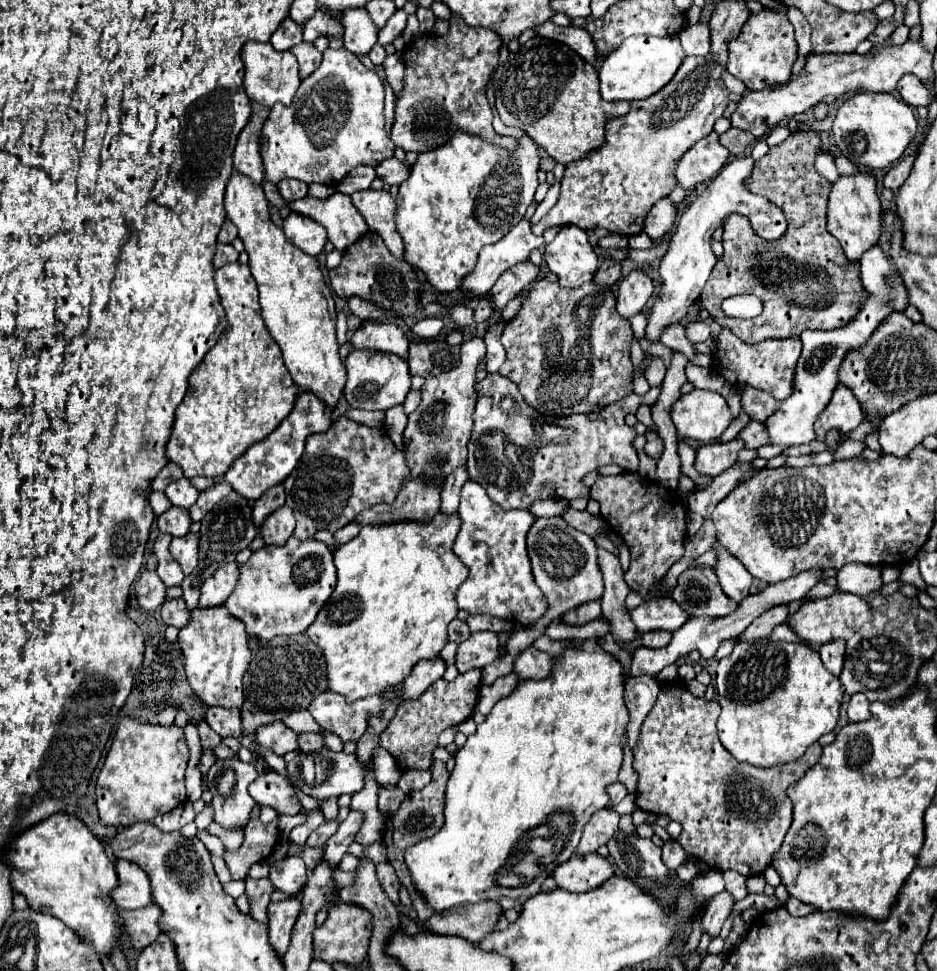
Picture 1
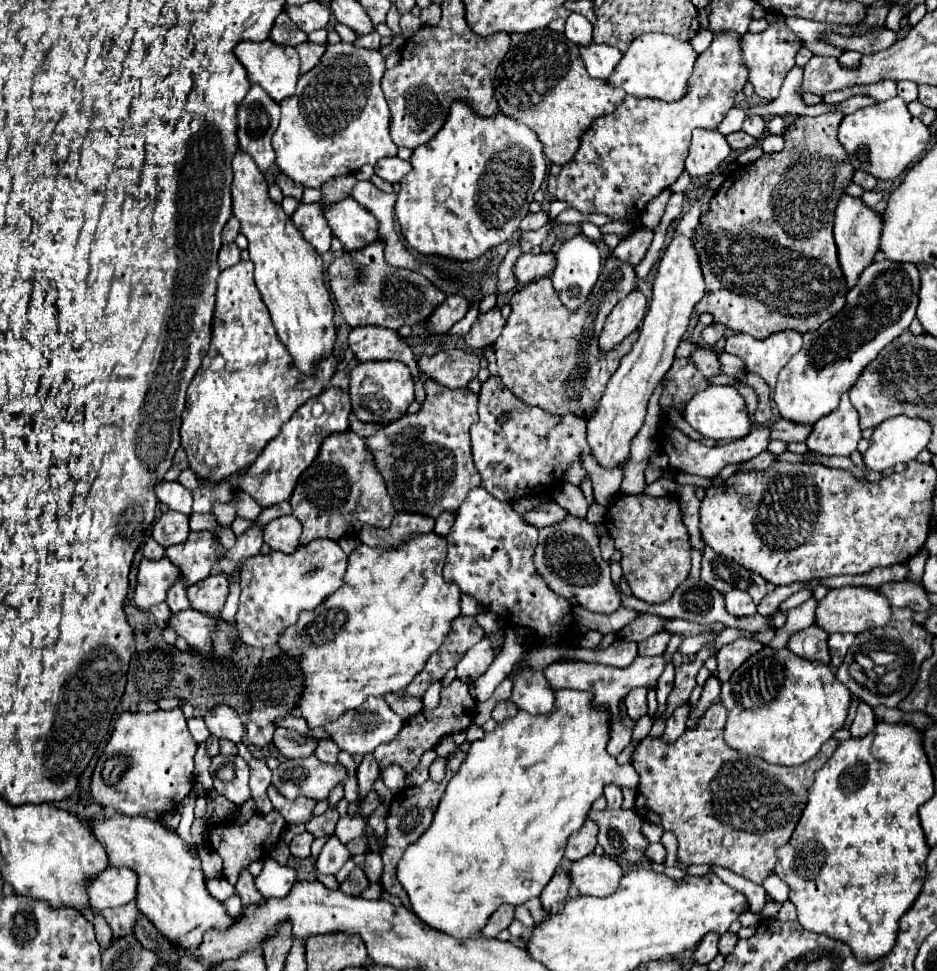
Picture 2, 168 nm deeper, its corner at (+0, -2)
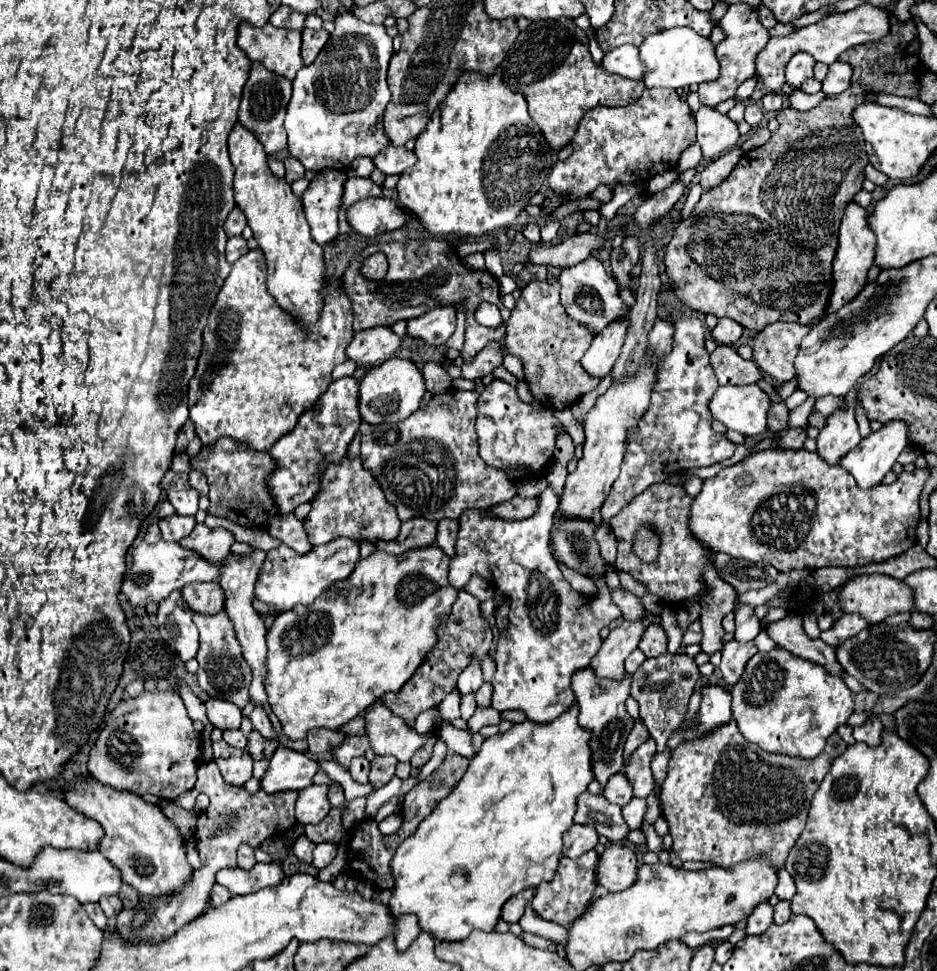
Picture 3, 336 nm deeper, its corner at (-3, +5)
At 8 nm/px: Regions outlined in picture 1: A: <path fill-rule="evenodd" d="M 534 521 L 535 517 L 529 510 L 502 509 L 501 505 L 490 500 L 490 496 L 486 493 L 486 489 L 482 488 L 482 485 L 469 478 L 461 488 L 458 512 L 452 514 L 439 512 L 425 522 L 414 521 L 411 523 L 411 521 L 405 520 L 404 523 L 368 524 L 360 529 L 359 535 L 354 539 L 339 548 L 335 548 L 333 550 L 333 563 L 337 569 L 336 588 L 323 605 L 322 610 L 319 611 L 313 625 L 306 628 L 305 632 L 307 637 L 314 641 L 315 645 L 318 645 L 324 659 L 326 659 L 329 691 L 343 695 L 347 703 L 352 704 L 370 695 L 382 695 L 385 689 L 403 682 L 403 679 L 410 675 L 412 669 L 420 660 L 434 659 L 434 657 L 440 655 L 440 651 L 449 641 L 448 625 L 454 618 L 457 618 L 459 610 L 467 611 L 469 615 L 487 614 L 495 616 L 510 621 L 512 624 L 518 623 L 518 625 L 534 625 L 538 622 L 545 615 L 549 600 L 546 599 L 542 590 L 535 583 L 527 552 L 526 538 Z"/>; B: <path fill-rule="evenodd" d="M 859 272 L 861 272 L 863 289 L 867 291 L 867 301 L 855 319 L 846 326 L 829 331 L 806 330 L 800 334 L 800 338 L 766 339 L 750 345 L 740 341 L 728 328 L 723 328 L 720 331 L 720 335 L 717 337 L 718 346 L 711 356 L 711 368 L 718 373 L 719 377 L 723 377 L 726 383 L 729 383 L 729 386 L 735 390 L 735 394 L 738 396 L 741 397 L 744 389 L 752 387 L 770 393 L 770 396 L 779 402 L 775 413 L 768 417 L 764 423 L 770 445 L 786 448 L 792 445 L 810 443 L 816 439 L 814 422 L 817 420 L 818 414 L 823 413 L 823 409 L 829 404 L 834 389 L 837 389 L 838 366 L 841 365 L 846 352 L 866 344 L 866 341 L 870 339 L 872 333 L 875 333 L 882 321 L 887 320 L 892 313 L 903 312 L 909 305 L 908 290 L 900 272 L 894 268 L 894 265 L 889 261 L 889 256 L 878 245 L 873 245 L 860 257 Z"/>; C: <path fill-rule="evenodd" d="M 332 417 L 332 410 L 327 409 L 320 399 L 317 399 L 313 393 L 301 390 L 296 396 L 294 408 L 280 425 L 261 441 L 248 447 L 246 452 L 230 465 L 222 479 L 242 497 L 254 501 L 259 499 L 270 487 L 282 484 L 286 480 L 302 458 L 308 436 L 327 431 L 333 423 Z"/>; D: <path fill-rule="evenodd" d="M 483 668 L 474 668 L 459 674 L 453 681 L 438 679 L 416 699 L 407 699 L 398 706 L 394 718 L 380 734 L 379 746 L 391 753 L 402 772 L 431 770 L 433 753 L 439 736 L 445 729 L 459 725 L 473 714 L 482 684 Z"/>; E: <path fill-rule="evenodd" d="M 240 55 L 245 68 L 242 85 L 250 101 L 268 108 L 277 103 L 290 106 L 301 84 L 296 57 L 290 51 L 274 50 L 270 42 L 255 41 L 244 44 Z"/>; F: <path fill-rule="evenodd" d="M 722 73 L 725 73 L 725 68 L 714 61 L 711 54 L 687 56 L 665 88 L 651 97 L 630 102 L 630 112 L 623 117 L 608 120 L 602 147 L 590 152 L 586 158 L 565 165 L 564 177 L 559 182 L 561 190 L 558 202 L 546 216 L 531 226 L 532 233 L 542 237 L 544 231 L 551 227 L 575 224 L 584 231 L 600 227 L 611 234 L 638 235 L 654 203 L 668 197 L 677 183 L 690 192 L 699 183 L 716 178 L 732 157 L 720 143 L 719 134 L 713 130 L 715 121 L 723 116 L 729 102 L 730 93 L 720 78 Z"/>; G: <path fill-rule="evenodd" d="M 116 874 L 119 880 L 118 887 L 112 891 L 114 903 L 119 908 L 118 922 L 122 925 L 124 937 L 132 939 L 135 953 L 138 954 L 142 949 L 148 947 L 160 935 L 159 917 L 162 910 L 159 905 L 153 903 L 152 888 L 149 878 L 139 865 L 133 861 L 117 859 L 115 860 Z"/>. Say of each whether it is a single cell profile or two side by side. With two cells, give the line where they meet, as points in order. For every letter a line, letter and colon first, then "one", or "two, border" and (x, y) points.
A: two, border (457, 512), (461, 523), (452, 550), (468, 570), (463, 583), (454, 593), (459, 609)
B: two, border (799, 338), (802, 347), (794, 370), (793, 388), (791, 393), (779, 402)
C: one
D: one
E: one
F: two, border (712, 129), (708, 134), (700, 138), (677, 162), (674, 170), (677, 182)
G: two, border (153, 903), (142, 908), (122, 908), (119, 910)

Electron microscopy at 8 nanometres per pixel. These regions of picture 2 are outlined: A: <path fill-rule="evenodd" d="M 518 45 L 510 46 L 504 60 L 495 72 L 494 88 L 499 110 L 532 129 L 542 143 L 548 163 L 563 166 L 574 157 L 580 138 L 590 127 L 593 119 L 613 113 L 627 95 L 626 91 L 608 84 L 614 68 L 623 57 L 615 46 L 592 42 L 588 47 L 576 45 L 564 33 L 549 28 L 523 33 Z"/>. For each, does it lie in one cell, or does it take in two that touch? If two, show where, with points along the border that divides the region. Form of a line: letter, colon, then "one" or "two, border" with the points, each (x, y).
A: two, border (579, 46), (578, 53), (581, 56), (582, 64), (586, 71), (591, 76), (607, 81)

